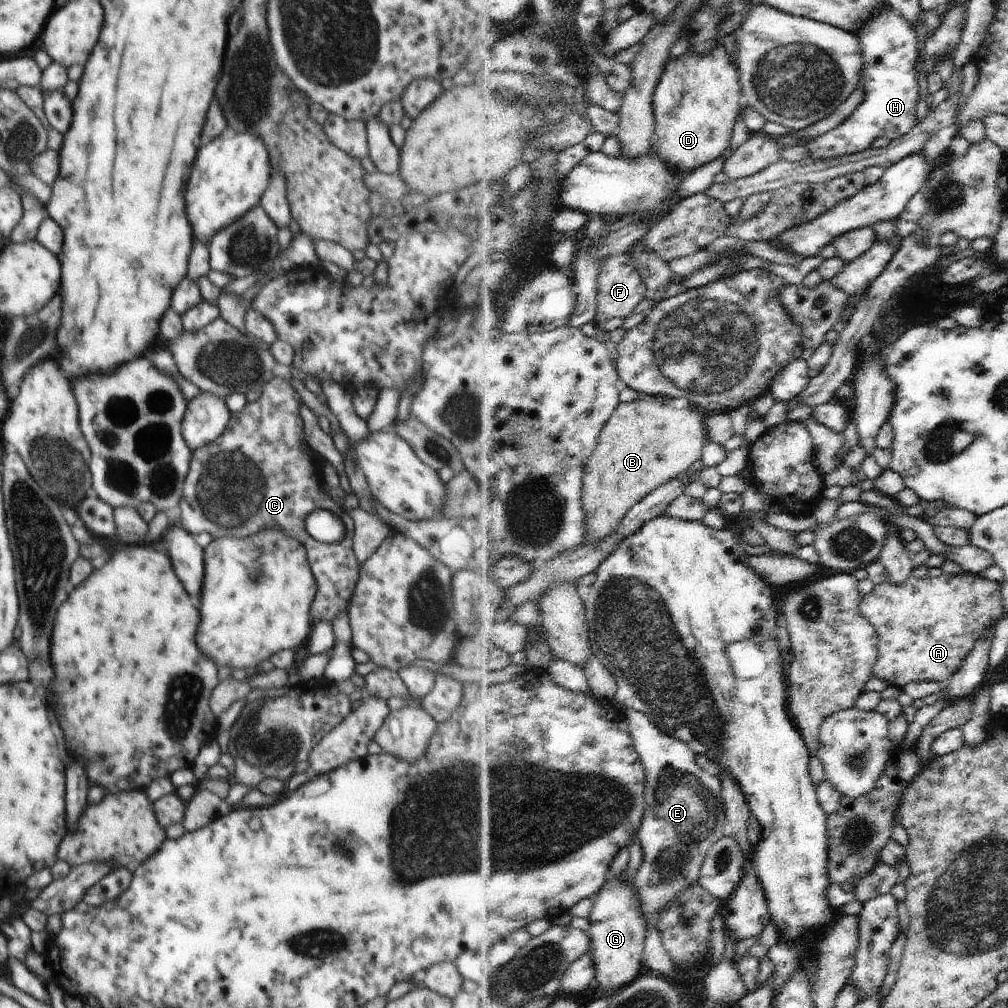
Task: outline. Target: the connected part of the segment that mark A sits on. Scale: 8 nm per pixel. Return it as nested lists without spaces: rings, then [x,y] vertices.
[[[966,572],[959,575],[942,573],[938,577],[923,579],[912,575],[906,584],[888,582],[876,586],[871,593],[864,596],[860,614],[870,618],[881,636],[881,655],[874,667],[877,678],[887,680],[890,685],[901,689],[910,682],[924,680],[935,680],[943,684],[965,664],[980,638],[984,638],[984,634],[988,632],[988,626],[1004,616],[1002,584]]]

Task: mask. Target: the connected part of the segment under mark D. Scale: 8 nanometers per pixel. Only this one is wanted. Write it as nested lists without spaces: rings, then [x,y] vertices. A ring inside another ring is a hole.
[[[724,45],[708,58],[688,52],[677,60],[670,61],[657,86],[653,102],[657,122],[655,143],[658,145],[658,152],[661,153],[662,158],[667,159],[668,164],[676,167],[676,170],[682,172],[685,177],[722,158],[732,146],[736,124],[743,112],[743,97],[741,72],[732,63],[730,52],[724,48]]]

